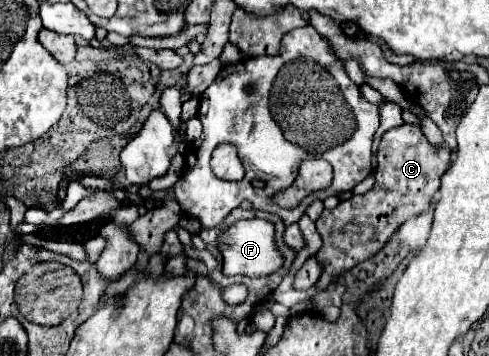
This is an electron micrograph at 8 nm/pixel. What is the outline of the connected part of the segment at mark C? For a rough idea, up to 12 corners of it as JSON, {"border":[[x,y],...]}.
{"border":[[416,125],[382,137],[374,187],[324,209],[324,291],[426,213],[450,167]]}

